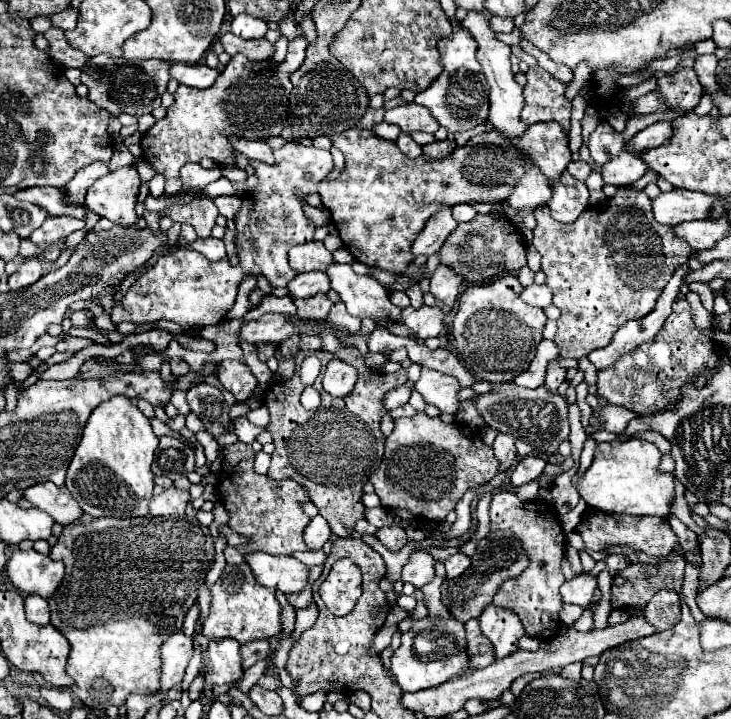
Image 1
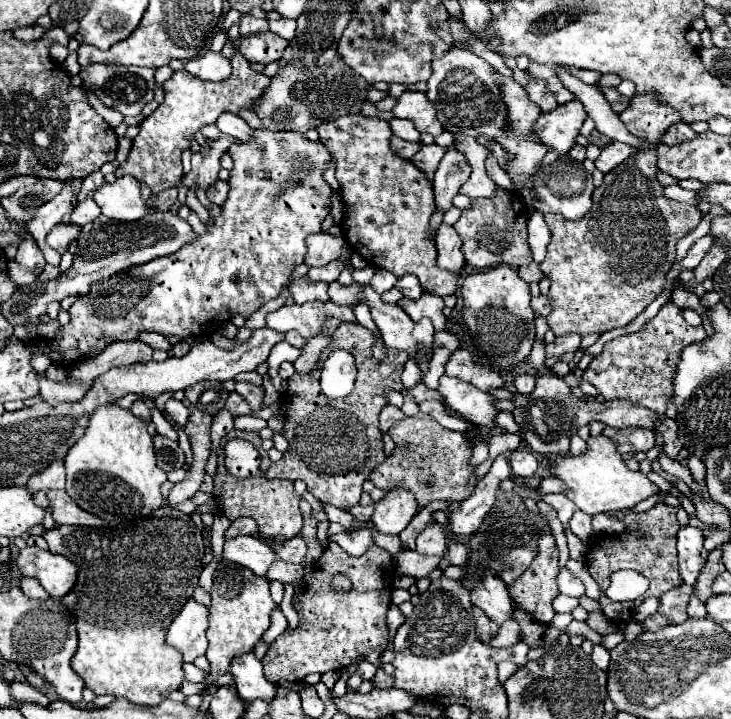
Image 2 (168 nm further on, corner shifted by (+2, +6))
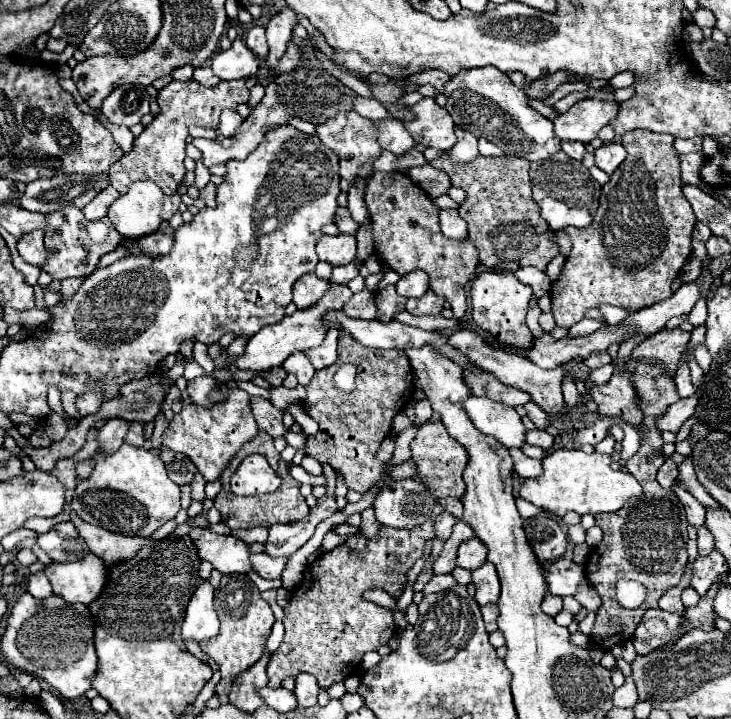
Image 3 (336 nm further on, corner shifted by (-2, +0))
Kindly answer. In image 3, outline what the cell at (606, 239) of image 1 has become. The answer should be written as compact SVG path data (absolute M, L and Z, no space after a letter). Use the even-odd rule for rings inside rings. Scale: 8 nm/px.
M632 130L622 136L628 156L602 188L600 210L596 212L594 222L586 228L566 228L572 238L572 252L562 266L560 278L550 290L552 314L558 326L574 326L584 318L588 308L596 308L600 304L622 306L630 312L638 312L672 296L672 280L680 274L692 254L692 230L696 224L690 202L684 198L680 188L680 162L672 142L674 138L670 134L652 134L646 130Z

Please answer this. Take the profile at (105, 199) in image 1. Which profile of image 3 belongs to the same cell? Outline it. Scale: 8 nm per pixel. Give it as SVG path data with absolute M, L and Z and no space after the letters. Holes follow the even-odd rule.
M140 180L140 182L134 182L130 186L130 190L126 194L122 194L116 204L110 206L108 218L114 224L114 228L120 232L122 238L126 238L126 240L138 240L138 238L144 238L144 236L156 232L158 226L164 220L170 220L172 214L178 212L181 203L182 200L178 194L166 196L154 182Z

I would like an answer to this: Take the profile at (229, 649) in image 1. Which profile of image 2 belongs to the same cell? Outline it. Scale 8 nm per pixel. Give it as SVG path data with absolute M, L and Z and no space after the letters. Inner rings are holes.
M246 652L234 658L230 664L230 674L242 698L248 700L260 698L268 702L276 694L276 686L264 678L262 662L254 656L254 652Z

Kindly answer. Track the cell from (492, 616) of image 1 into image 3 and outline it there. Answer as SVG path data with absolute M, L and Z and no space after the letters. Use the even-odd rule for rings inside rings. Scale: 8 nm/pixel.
M486 562L484 566L472 570L472 582L476 586L476 602L480 606L496 602L500 598L500 582L494 564Z

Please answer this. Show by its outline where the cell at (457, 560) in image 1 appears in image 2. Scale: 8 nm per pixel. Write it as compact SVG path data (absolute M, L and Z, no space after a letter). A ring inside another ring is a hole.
M450 542L448 544L448 560L450 560L450 564L462 566L462 564L466 564L466 558L468 558L468 550L464 548L464 544L460 544L460 542Z

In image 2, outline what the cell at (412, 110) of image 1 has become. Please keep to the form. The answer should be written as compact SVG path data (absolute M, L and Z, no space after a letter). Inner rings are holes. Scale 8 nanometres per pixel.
M404 92L396 100L392 112L396 118L412 120L420 132L428 132L432 136L438 136L442 132L442 126L436 118L436 110L422 92Z

